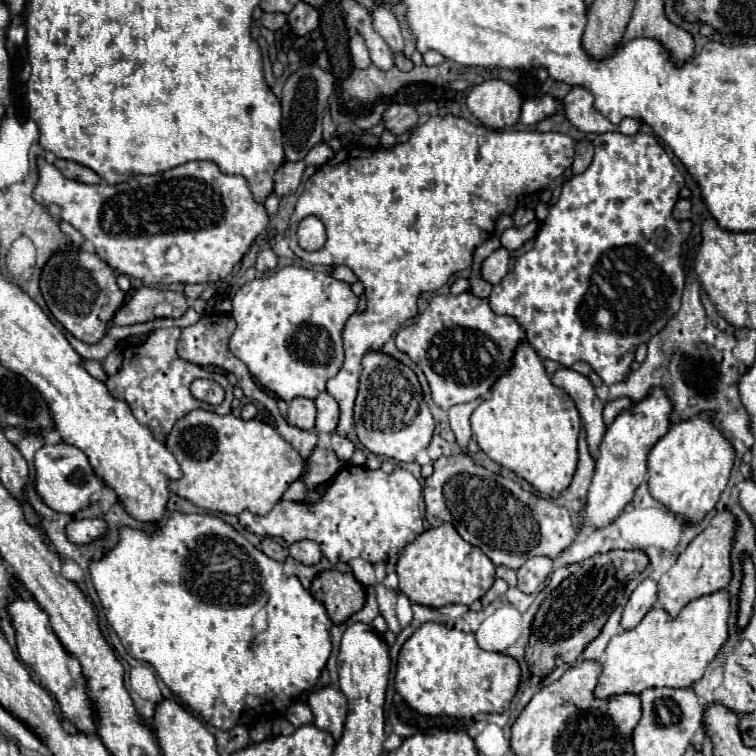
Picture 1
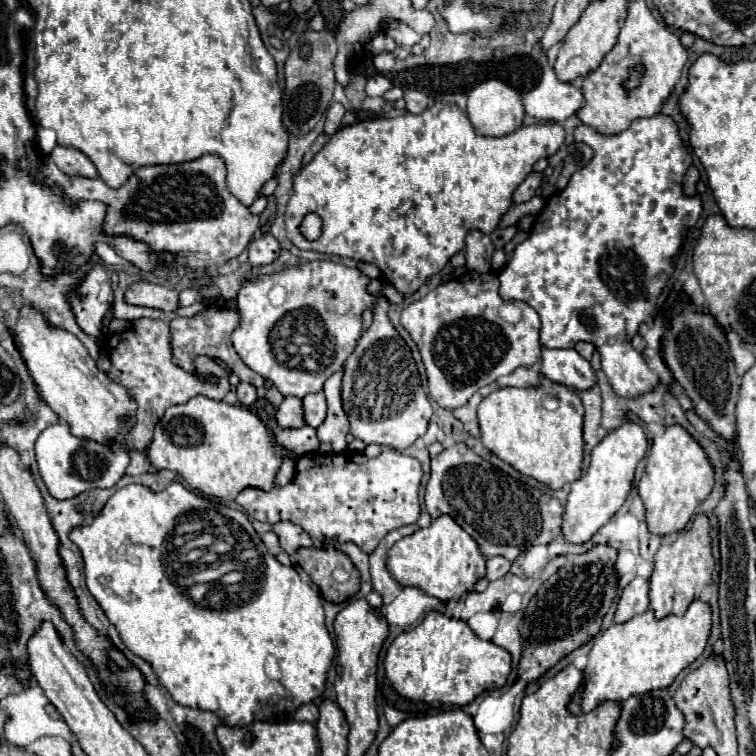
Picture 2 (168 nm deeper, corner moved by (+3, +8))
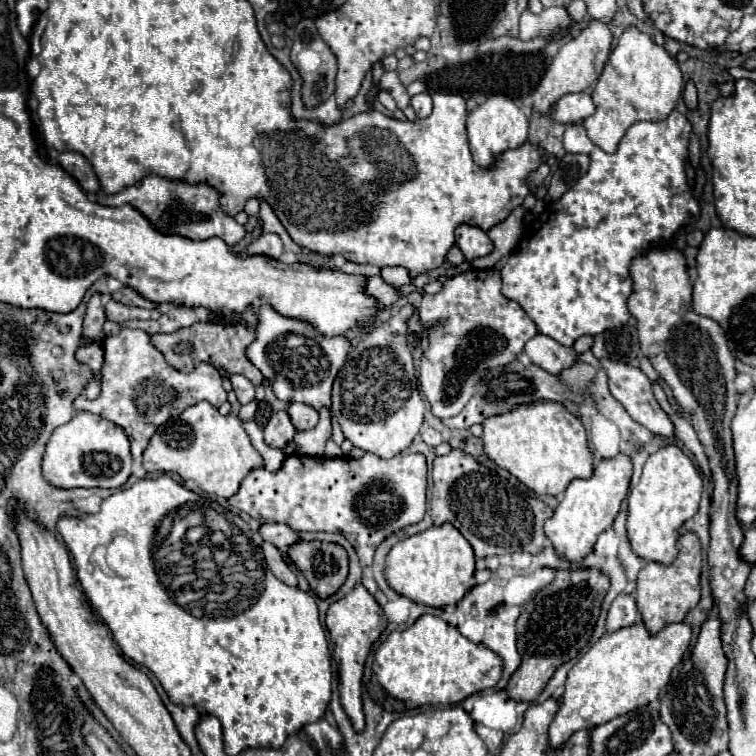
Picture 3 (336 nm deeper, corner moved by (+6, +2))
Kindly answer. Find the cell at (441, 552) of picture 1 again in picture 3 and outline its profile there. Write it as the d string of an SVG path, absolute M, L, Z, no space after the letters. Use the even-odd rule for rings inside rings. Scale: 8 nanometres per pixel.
M453 524L433 526L425 532L413 534L397 542L387 554L385 578L387 584L401 596L431 608L445 608L457 604L469 588L475 586L475 554L471 544L461 536Z

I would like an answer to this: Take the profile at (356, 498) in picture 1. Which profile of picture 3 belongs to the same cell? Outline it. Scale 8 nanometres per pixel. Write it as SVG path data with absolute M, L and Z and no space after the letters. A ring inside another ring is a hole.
M365 452L363 458L313 458L301 454L287 454L281 468L277 472L269 472L267 468L251 470L235 496L229 498L229 504L237 510L249 514L261 524L283 522L293 530L307 532L341 532L355 548L361 566L363 566L362 584L372 595L378 586L372 574L373 554L375 548L391 534L401 528L421 522L425 516L425 492L427 492L427 464L423 454L397 454L389 460Z

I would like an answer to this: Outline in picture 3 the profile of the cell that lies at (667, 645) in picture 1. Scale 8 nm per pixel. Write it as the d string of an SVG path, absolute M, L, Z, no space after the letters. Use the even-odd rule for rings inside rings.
M639 622L597 640L567 674L559 710L549 726L549 746L559 748L575 732L591 730L655 700L669 682L673 666L681 662L689 642L691 628L685 622L667 624L657 636L651 636L645 624Z

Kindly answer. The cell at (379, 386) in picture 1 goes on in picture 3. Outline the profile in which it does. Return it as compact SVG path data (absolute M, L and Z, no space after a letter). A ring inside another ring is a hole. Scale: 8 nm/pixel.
M413 304L395 310L381 326L373 328L361 342L349 350L347 362L333 384L333 414L353 446L375 452L381 458L393 458L409 448L417 436L425 402L417 390L413 358L407 346L407 314L415 314Z

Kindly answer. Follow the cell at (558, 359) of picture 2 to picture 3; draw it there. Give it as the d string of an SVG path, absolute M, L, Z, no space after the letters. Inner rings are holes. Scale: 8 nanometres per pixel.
M535 334L533 338L529 338L525 344L525 352L535 364L553 374L559 374L561 370L571 366L577 358L571 348L565 348L545 334Z

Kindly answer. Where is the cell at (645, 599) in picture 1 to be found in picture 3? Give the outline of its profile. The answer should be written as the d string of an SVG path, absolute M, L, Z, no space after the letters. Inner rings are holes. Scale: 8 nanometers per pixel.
M619 594L607 612L607 622L605 622L607 632L633 626L637 622L637 616L639 612L635 606L635 598L631 594Z

